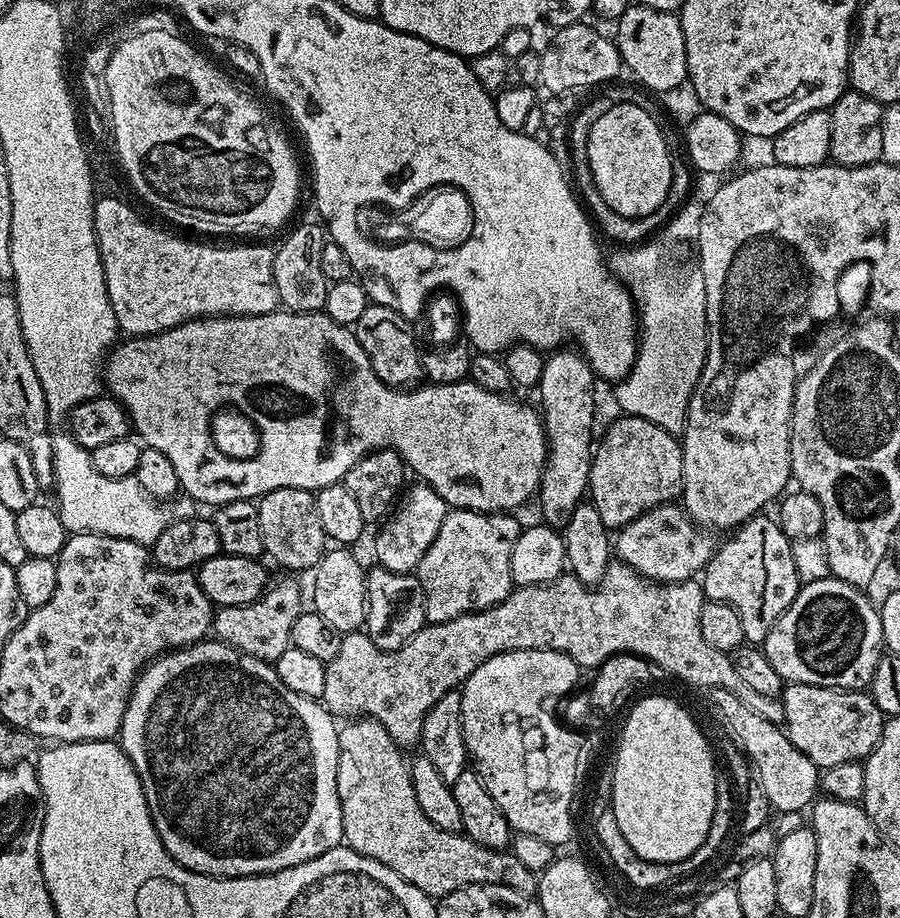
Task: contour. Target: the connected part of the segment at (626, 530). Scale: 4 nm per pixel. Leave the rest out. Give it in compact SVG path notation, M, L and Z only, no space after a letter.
M679 503L660 504L657 508L651 508L646 514L634 518L634 522L630 522L615 533L614 552L619 563L628 564L647 580L654 580L657 584L677 584L683 580L691 580L697 574L703 573L704 568L710 562L712 553L718 547L717 541L712 541L712 536L711 531L694 523Z

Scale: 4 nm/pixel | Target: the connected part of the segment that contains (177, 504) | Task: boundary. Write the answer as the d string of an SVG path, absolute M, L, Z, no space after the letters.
M67 431L56 432L52 437L54 450L55 503L62 518L62 526L71 534L89 532L114 538L126 538L130 542L138 542L145 546L155 545L158 534L166 530L166 526L174 520L185 520L197 515L198 505L191 496L183 494L165 502L156 500L136 480L135 476L126 478L102 478L92 465L91 451L82 446Z

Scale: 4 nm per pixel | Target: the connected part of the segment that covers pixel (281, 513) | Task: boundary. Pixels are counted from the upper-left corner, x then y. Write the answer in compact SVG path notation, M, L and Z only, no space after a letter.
M283 488L259 497L258 507L258 526L262 526L264 550L269 557L272 555L273 562L293 573L303 568L315 569L316 563L324 557L326 551L326 537L322 522L318 519L315 495L301 488Z

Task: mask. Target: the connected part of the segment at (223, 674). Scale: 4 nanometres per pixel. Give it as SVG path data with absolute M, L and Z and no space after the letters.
M205 638L199 640L196 644L191 644L185 648L174 648L170 652L165 652L156 657L152 663L146 665L144 671L141 672L139 678L136 679L136 685L132 687L132 696L128 700L126 706L126 714L122 718L122 726L118 743L123 748L124 753L130 758L130 762L134 766L134 770L138 774L138 778L142 782L142 790L146 798L146 806L150 810L150 818L154 822L154 830L158 834L158 838L162 838L162 846L166 846L166 850L174 857L182 866L186 866L192 872L197 872L203 876L265 876L267 872L277 872L278 870L286 870L298 866L302 862L310 862L314 858L318 858L318 854L322 854L326 850L337 847L338 844L338 821L342 818L342 806L338 802L338 754L340 747L338 746L337 721L331 712L324 707L319 699L303 696L302 694L294 694L294 690L290 690L290 686L286 686L286 682L282 682L282 678L278 678L275 667L269 661L259 660L258 658L250 658L250 654L242 654L238 650L234 650L229 644L224 644L215 638Z

